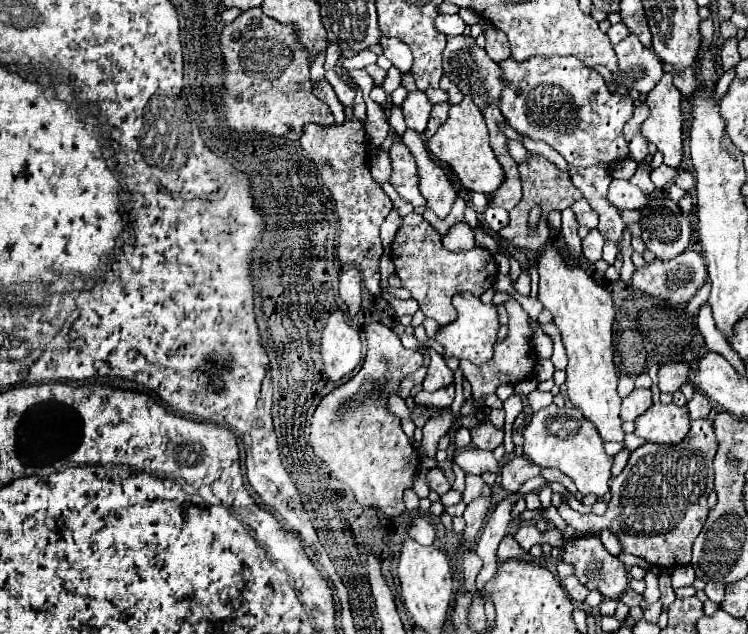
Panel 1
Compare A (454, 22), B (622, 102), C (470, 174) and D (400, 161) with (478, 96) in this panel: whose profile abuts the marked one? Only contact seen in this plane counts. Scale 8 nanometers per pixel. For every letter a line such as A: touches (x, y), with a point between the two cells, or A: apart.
A: touches (454, 35)
B: touches (501, 81)
C: touches (472, 101)
D: apart

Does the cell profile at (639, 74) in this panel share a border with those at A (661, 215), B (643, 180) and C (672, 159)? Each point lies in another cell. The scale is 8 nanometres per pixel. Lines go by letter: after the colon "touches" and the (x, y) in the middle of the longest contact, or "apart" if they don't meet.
A: apart
B: apart
C: touches (655, 84)

